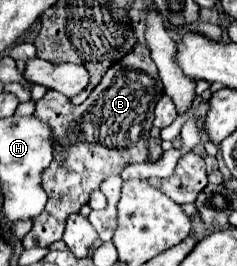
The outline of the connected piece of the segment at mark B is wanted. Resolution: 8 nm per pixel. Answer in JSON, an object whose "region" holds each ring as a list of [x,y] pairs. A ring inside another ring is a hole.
{"region":[[[134,48],[128,56],[124,56],[124,60],[120,60],[120,64],[114,64],[110,68],[110,72],[102,76],[102,82],[92,90],[92,94],[82,102],[82,106],[74,106],[64,94],[54,92],[54,90],[48,90],[46,96],[36,102],[34,116],[48,122],[54,130],[54,138],[52,138],[54,160],[46,168],[46,172],[42,174],[42,188],[48,194],[46,208],[40,216],[36,216],[32,230],[22,238],[24,248],[34,248],[34,246],[46,248],[52,242],[58,242],[62,238],[68,216],[78,212],[88,202],[90,192],[94,192],[100,186],[100,180],[104,180],[106,176],[114,176],[114,174],[118,176],[128,164],[146,162],[146,156],[148,156],[146,138],[148,138],[150,128],[152,128],[156,102],[162,98],[162,94],[164,94],[164,86],[160,84],[156,64],[152,64],[150,52],[144,48]],[[82,130],[108,130],[108,144],[116,144],[116,148],[106,146],[100,140],[88,140]]]}

